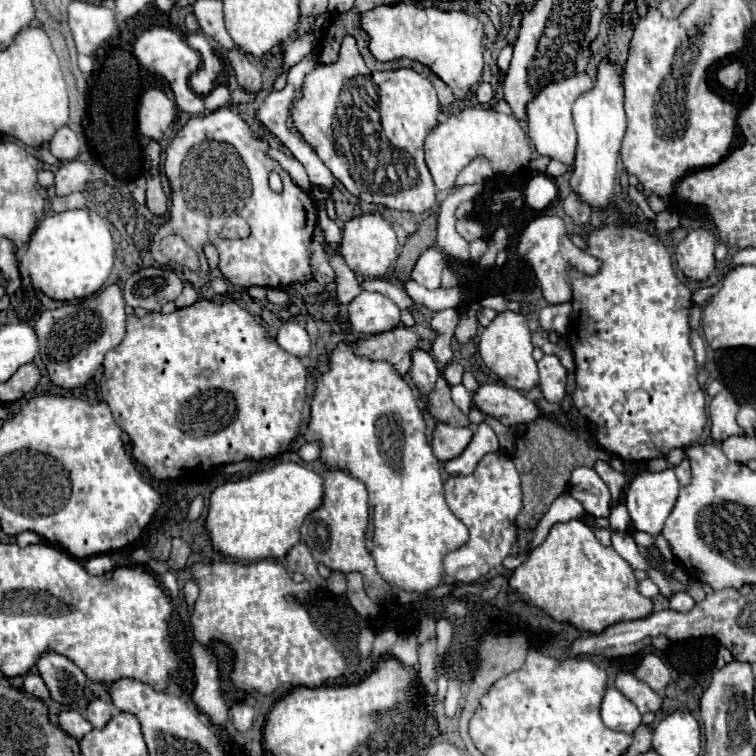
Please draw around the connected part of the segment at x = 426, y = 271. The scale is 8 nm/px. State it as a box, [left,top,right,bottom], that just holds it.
[412,248,448,288]

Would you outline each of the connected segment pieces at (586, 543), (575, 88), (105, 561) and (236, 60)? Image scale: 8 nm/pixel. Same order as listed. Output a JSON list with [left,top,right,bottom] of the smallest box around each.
[[508,520,652,632],[528,74,594,164],[84,554,114,574],[228,48,262,94]]

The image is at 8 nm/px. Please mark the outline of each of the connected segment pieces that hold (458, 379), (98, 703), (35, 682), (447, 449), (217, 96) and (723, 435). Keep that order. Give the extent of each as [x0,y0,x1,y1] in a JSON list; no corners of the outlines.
[[443,363,464,386],[86,700,112,728],[22,674,50,702],[432,422,472,462],[204,84,230,110],[710,390,744,442]]

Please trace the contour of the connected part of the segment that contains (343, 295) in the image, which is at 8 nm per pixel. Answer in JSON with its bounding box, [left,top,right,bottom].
[328,250,362,304]

